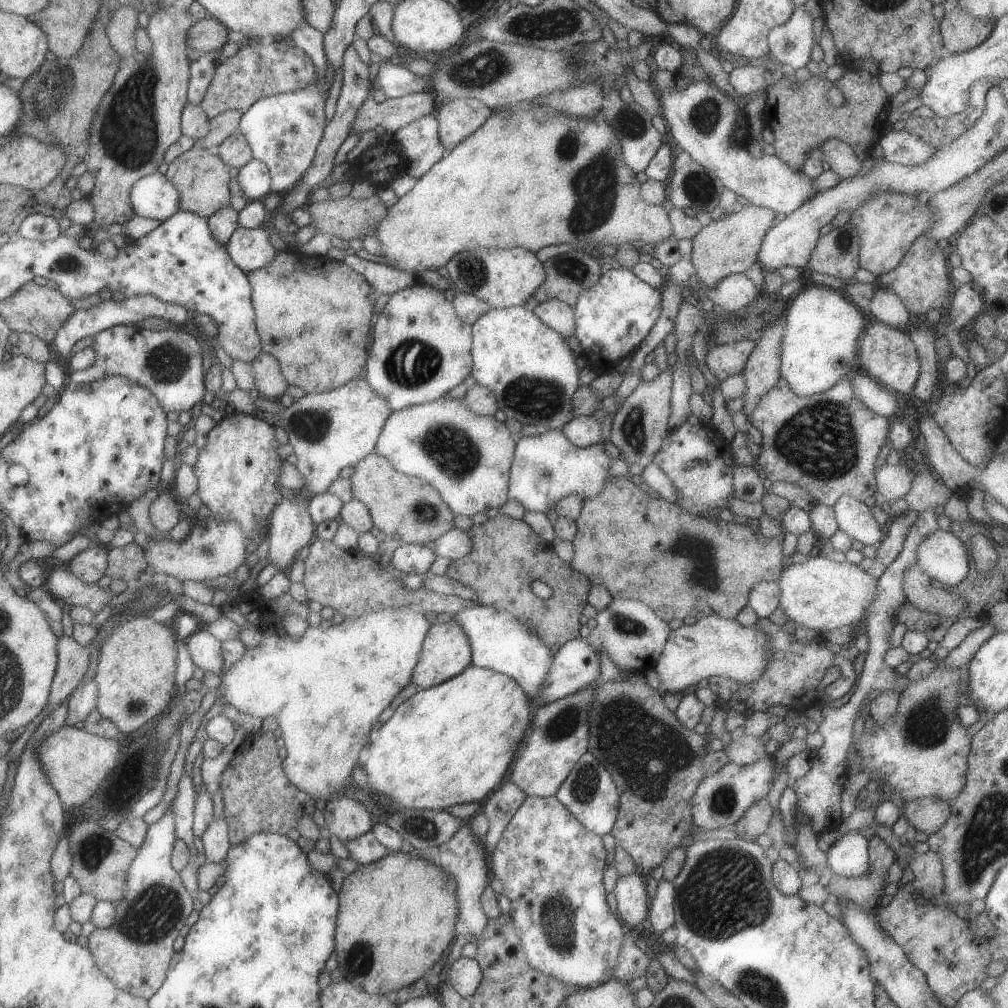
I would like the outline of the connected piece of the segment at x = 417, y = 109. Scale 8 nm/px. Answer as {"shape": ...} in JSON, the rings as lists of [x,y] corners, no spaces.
{"shape":[[[370,92],[357,110],[351,132],[362,135],[367,130],[386,130],[394,133],[410,122],[433,113],[436,105],[436,99],[430,92],[407,93],[381,103],[375,103]]]}

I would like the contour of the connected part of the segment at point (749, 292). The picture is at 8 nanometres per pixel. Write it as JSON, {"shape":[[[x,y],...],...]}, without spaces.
{"shape":[[[733,273],[722,278],[704,293],[713,305],[717,304],[722,308],[723,313],[730,313],[749,304],[759,291],[743,273]]]}

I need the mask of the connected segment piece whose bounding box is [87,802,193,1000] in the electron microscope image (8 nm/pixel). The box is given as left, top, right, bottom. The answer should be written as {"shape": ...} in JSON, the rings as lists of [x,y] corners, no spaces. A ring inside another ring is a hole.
{"shape":[[[170,802],[164,814],[147,827],[142,845],[137,849],[125,876],[123,898],[115,907],[115,920],[109,928],[95,929],[87,937],[95,966],[119,990],[135,998],[151,998],[163,981],[171,955],[171,944],[192,911],[193,898],[171,866],[170,856],[175,830]]]}

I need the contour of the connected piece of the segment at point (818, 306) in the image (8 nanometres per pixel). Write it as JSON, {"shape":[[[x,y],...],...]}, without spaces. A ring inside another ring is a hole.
{"shape":[[[807,286],[785,310],[785,332],[779,344],[780,378],[795,396],[821,393],[857,368],[859,336],[866,327],[863,314],[840,289]]]}

